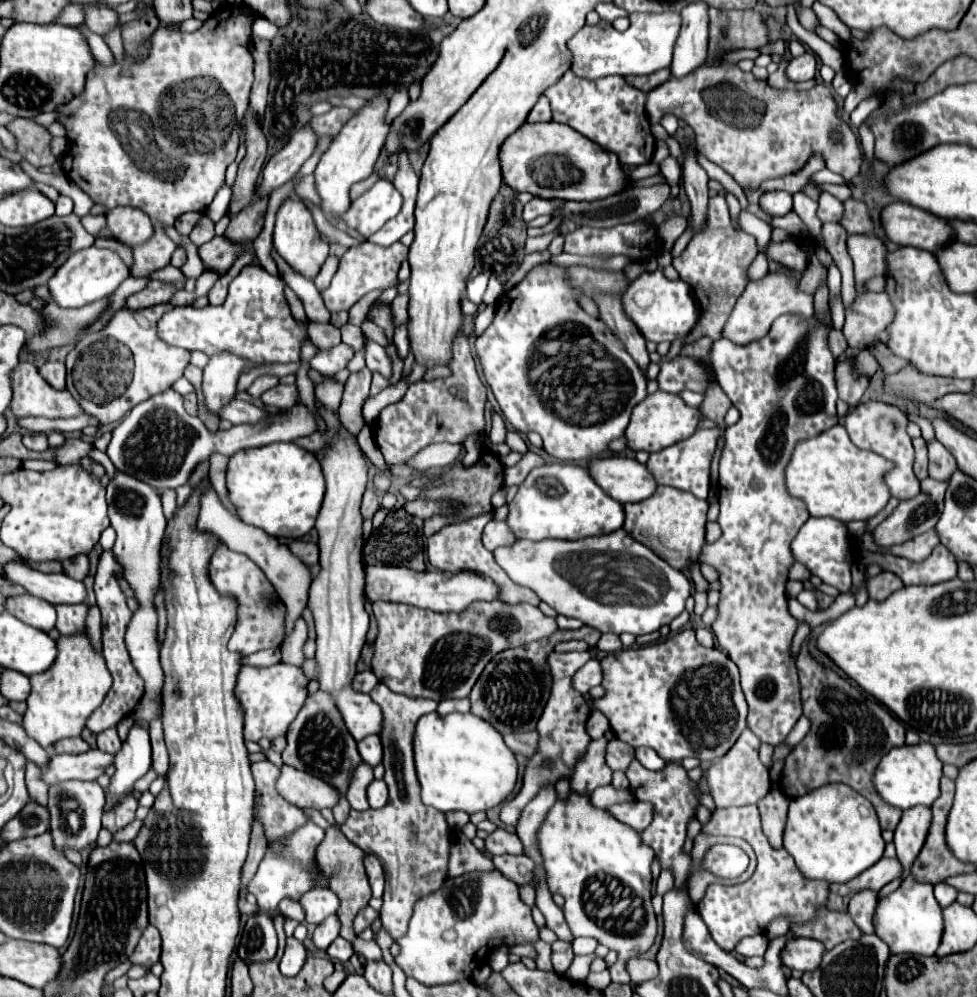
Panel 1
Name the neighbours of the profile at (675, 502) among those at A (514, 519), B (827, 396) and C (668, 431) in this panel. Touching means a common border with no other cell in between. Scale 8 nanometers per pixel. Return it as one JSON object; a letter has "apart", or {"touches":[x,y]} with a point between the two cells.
{"A":{"touches":[624,516]},"B":{"touches":[700,553]},"C":"apart"}

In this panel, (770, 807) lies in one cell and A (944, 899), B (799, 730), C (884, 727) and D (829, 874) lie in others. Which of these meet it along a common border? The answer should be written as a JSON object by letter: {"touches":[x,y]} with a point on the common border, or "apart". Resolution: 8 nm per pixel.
{"A":"apart","B":"apart","C":{"touches":[783,793]},"D":{"touches":[785,823]}}

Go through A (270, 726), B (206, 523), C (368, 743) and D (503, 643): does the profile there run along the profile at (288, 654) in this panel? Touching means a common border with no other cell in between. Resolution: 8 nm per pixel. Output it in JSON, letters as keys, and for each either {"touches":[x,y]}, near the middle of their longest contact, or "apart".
{"A":{"touches":[290,663]},"B":{"touches":[293,627]},"C":"apart","D":"apart"}

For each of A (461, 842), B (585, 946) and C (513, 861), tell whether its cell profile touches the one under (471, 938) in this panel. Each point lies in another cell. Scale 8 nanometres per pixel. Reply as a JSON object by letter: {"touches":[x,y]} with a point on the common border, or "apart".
{"A":{"touches":[470,872]},"B":"apart","C":{"touches":[507,877]}}

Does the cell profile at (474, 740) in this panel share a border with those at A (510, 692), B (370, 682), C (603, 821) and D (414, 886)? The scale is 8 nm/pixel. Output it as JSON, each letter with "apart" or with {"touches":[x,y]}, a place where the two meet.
{"A":{"touches":[488,722]},"B":"apart","C":"apart","D":{"touches":[415,769]}}

